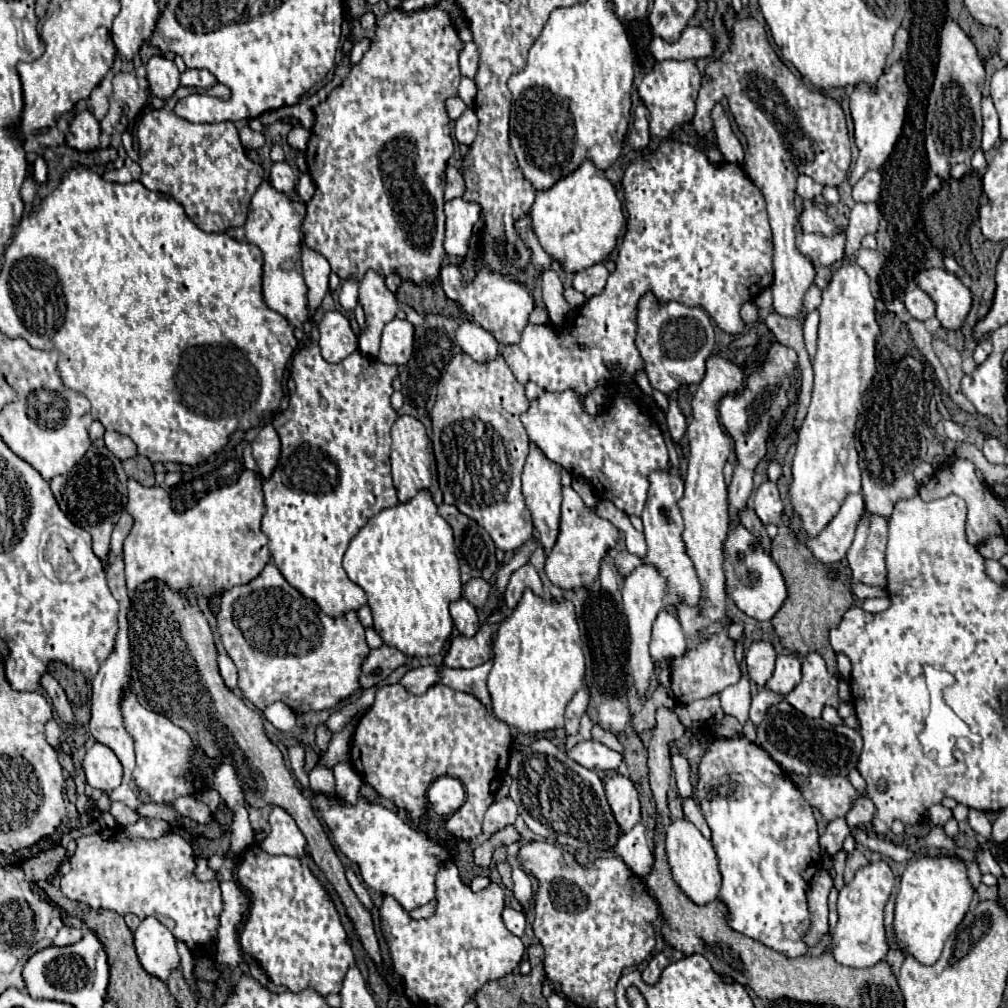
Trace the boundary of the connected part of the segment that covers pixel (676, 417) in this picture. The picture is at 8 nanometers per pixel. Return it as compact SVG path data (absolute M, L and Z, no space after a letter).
M671 400L671 402L669 402L667 428L669 428L671 438L675 440L675 444L679 444L679 442L681 442L681 438L683 438L683 434L685 434L687 424L685 424L685 416L681 414L681 410L679 410L679 406L677 406L677 400Z

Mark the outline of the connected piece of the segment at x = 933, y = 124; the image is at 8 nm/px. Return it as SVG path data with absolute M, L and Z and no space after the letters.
M947 20L939 36L939 64L935 84L929 94L925 114L925 152L931 174L945 178L953 162L969 162L973 152L981 148L981 98L985 86L985 68L971 38L957 22Z

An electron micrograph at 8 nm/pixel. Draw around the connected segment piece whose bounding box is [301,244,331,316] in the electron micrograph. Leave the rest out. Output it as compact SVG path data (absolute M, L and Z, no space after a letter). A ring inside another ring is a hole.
M305 244L301 246L301 264L303 264L303 276L305 276L305 284L307 284L308 292L308 306L311 316L317 310L317 306L321 304L323 296L329 290L329 262L313 252L311 248L307 248Z

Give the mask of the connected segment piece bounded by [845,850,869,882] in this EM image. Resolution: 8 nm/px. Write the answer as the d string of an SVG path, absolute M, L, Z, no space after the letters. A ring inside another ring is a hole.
M855 850L849 858L847 858L847 864L845 864L845 882L851 882L853 880L853 874L861 868L861 866L865 866L869 860L859 852L859 850Z

